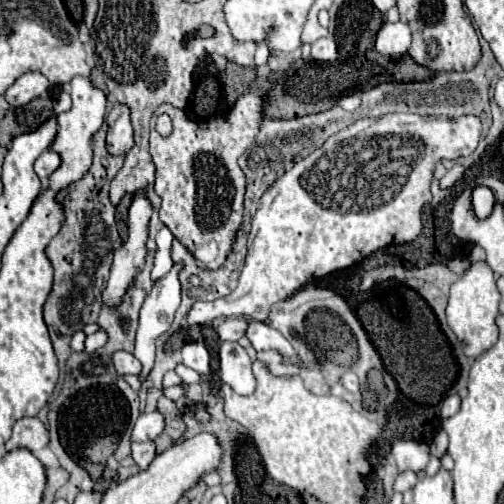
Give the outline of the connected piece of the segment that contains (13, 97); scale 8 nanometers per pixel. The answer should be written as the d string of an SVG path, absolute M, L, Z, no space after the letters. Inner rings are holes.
M30 71L30 73L24 73L20 75L4 93L6 101L12 105L12 107L20 107L20 105L26 105L28 101L32 101L34 97L40 97L42 93L46 93L50 89L50 81L38 73L38 71Z

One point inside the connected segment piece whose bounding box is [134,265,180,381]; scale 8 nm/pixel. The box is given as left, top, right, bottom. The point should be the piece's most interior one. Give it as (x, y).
(158, 310)

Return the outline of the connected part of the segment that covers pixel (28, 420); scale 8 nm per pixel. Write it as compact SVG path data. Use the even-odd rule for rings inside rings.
M24 417L24 419L16 421L16 425L12 429L12 437L6 441L4 449L6 451L28 449L28 451L36 453L46 445L48 445L48 431L40 423L40 419L38 417Z

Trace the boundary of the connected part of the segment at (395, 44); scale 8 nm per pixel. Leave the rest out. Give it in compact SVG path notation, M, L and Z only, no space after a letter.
M402 21L398 23L384 23L376 35L374 49L382 55L402 57L410 45L410 27Z

